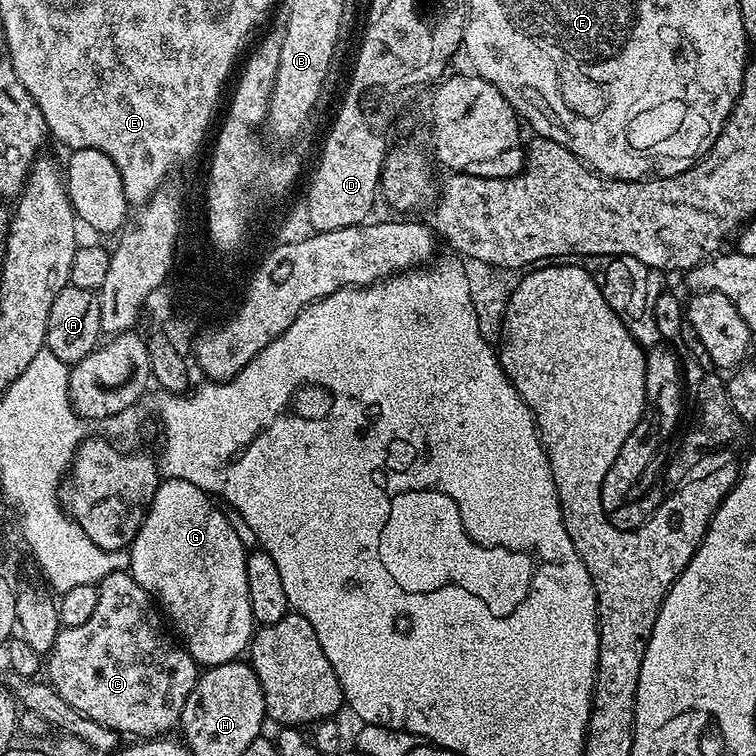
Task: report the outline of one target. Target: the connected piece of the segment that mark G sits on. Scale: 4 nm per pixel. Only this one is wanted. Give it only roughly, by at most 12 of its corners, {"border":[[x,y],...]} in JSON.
{"border":[[164,478],[132,577],[197,665],[254,635],[248,552],[194,482]]}

